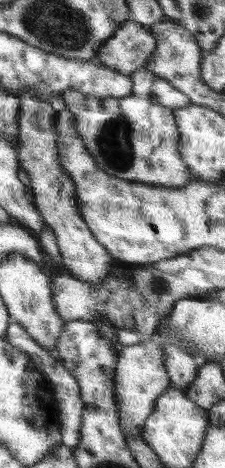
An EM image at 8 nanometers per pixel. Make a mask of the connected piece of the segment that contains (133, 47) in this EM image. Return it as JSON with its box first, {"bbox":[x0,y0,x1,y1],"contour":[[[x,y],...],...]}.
{"bbox":[95,21,157,76],"contour":[[[128,21],[119,30],[115,30],[109,40],[105,40],[95,60],[124,76],[131,76],[133,72],[145,67],[155,52],[155,46],[157,41],[149,26]]]}

